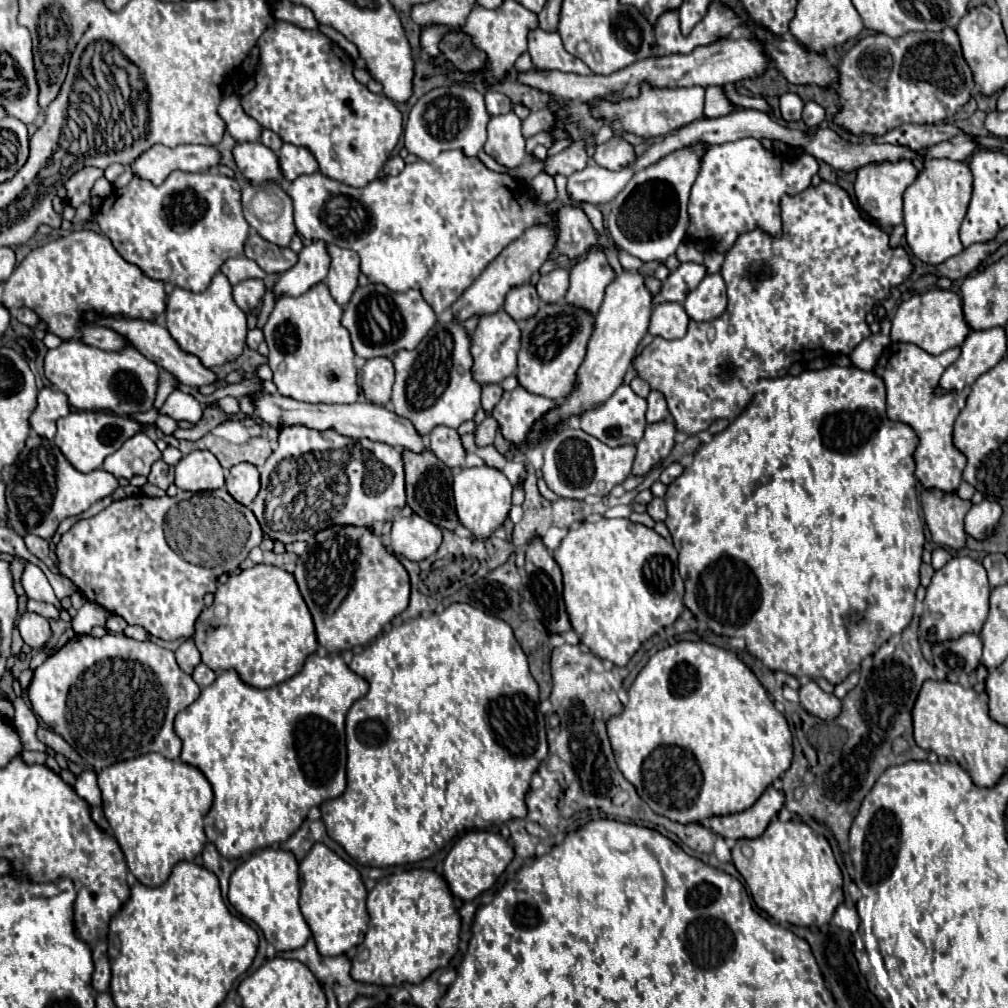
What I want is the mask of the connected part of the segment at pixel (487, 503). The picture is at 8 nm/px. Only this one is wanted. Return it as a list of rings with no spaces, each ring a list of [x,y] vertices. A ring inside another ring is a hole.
[[[471,467],[461,469],[453,481],[453,497],[455,497],[455,511],[459,523],[467,527],[475,539],[489,539],[497,527],[501,527],[511,509],[511,493],[513,485],[509,479],[495,467]]]

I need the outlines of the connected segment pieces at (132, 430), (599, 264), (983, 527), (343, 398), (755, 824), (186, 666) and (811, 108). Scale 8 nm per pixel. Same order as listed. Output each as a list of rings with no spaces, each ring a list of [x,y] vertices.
[[[73,411],[67,417],[61,417],[57,421],[57,435],[55,435],[55,445],[61,449],[65,459],[81,473],[95,471],[103,465],[105,457],[115,453],[131,435],[139,433],[141,425],[127,419],[119,417],[115,413],[105,413],[105,411]]]
[[[589,251],[585,257],[577,259],[571,267],[571,281],[565,295],[565,301],[583,307],[595,315],[603,303],[605,287],[615,279],[613,269],[609,267],[601,251]]]
[[[983,499],[981,503],[969,509],[965,517],[965,531],[975,539],[983,539],[991,529],[997,527],[999,519],[1001,519],[1001,505]]]
[[[319,283],[311,287],[307,293],[299,297],[279,297],[273,313],[263,329],[265,341],[269,345],[269,367],[273,371],[273,383],[279,395],[305,401],[305,403],[355,403],[359,399],[359,385],[357,385],[357,367],[355,367],[355,353],[351,347],[349,331],[341,325],[343,309],[331,299],[329,287]]]
[[[767,787],[767,791],[763,791],[763,795],[757,799],[753,807],[735,815],[711,817],[709,827],[725,839],[753,839],[767,829],[769,821],[779,813],[783,803],[785,795],[775,787]]]
[[[187,639],[187,641],[183,641],[181,645],[179,645],[179,649],[175,651],[175,657],[177,657],[177,663],[179,663],[179,667],[185,671],[185,673],[193,673],[193,669],[201,663],[201,655],[199,655],[199,651],[197,651],[197,647],[195,647],[195,643],[191,641],[191,639]]]
[[[813,101],[805,103],[803,121],[805,121],[805,125],[807,125],[809,129],[817,129],[817,127],[823,123],[823,119],[825,119],[825,111],[823,111],[821,105],[817,105],[817,103],[813,103]]]

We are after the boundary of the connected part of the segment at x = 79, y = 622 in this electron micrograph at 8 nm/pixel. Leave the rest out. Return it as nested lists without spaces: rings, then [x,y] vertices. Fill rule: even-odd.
[[[85,601],[85,605],[77,611],[73,619],[73,631],[77,635],[87,635],[95,625],[105,627],[105,621],[109,619],[109,611],[105,607],[99,607],[99,603]]]

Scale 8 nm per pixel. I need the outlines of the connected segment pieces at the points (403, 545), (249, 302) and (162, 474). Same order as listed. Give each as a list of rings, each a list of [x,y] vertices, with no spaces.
[[[411,515],[397,517],[391,529],[391,549],[395,555],[403,555],[411,561],[423,561],[431,557],[441,545],[441,529],[431,521]]]
[[[247,279],[247,281],[237,283],[233,287],[235,303],[245,313],[251,313],[253,309],[257,309],[263,295],[265,295],[265,281],[263,279]]]
[[[157,461],[153,467],[151,467],[151,473],[147,477],[147,481],[163,491],[167,491],[167,487],[173,483],[173,471],[175,467],[173,465],[167,465],[165,461]]]

